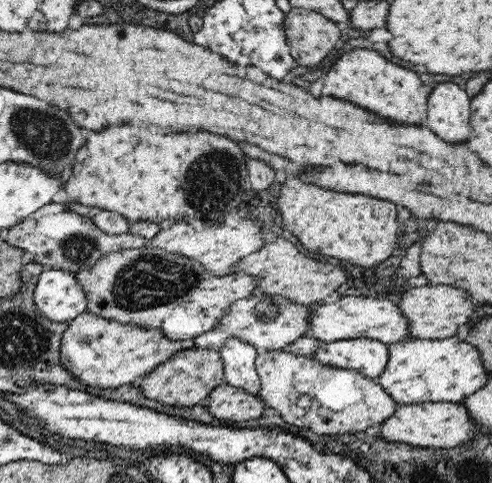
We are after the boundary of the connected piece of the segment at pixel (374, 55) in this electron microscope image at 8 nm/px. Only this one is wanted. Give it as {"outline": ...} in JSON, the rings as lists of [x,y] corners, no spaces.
{"outline":[[[354,49],[344,53],[333,65],[333,67],[324,76],[323,92],[324,96],[334,96],[334,98],[342,98],[348,100],[352,104],[358,104],[360,108],[366,108],[370,112],[376,112],[380,118],[386,120],[394,120],[398,124],[420,124],[426,116],[426,86],[422,84],[422,80],[418,78],[416,72],[388,64],[388,60],[373,49]]]}

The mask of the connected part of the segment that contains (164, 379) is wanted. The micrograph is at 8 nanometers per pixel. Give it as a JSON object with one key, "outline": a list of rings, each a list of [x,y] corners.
{"outline":[[[193,346],[170,356],[166,362],[158,364],[152,372],[142,378],[138,388],[150,400],[157,400],[166,406],[194,406],[202,402],[218,384],[224,382],[221,353],[212,349]]]}

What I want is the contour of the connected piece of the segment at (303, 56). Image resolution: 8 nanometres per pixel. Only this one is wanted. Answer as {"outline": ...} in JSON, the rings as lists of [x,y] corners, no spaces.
{"outline":[[[302,7],[285,14],[284,32],[292,58],[306,68],[322,62],[340,38],[337,23]]]}

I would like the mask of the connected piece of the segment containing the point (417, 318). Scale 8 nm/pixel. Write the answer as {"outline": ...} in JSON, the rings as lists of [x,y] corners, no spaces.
{"outline":[[[427,284],[422,288],[410,288],[404,292],[404,296],[397,298],[396,305],[402,317],[408,321],[408,335],[410,338],[418,339],[444,340],[454,337],[458,332],[458,326],[470,322],[470,316],[474,314],[468,296],[452,286],[428,286]]]}

